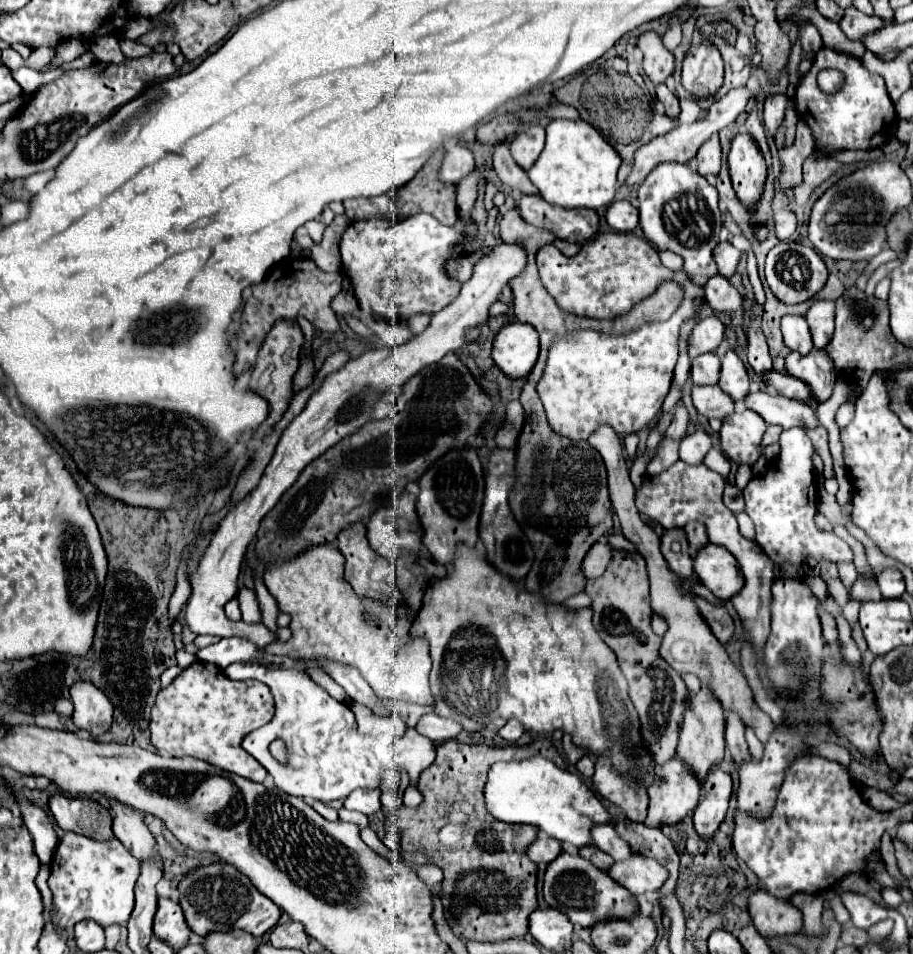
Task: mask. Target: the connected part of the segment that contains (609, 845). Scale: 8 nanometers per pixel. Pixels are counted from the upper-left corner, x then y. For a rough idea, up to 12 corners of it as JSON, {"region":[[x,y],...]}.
{"region":[[611,823],[593,827],[591,839],[615,861],[631,855]]}

